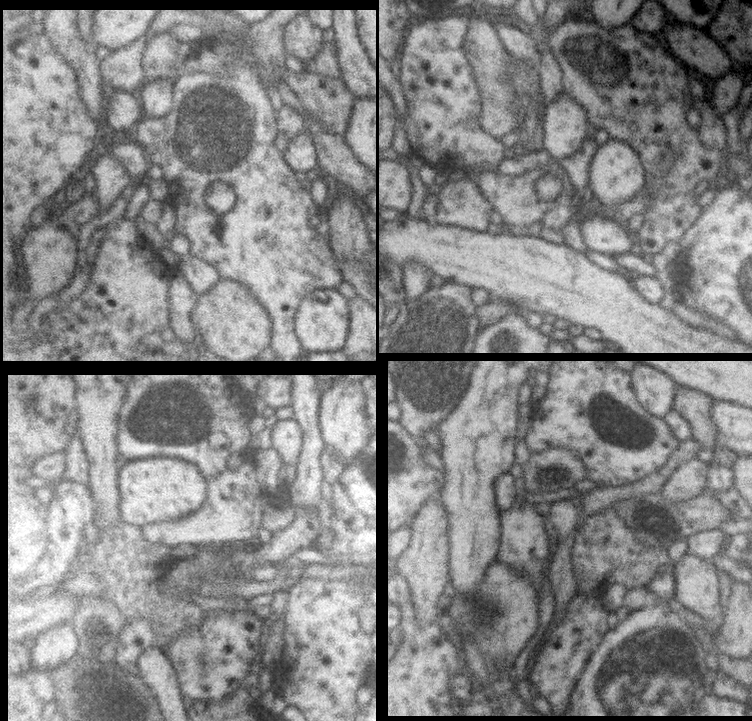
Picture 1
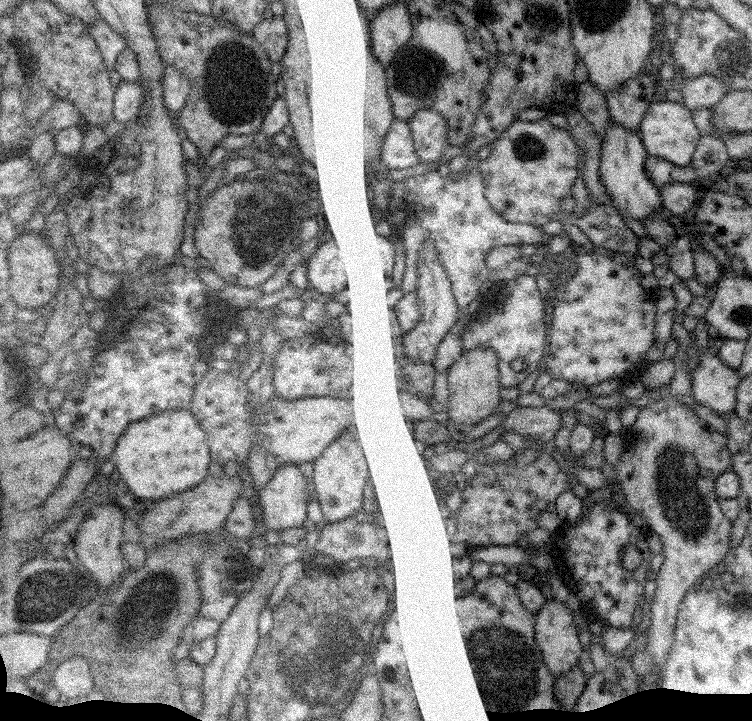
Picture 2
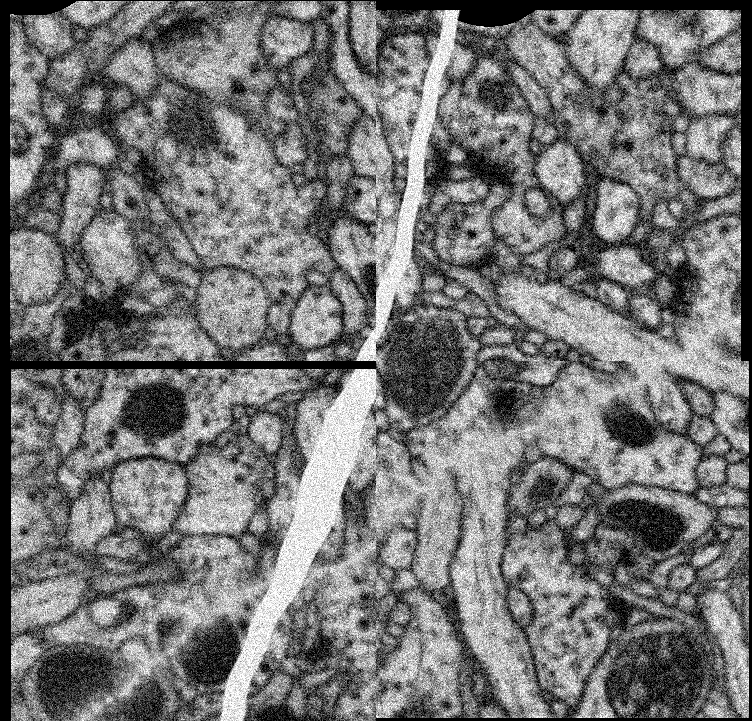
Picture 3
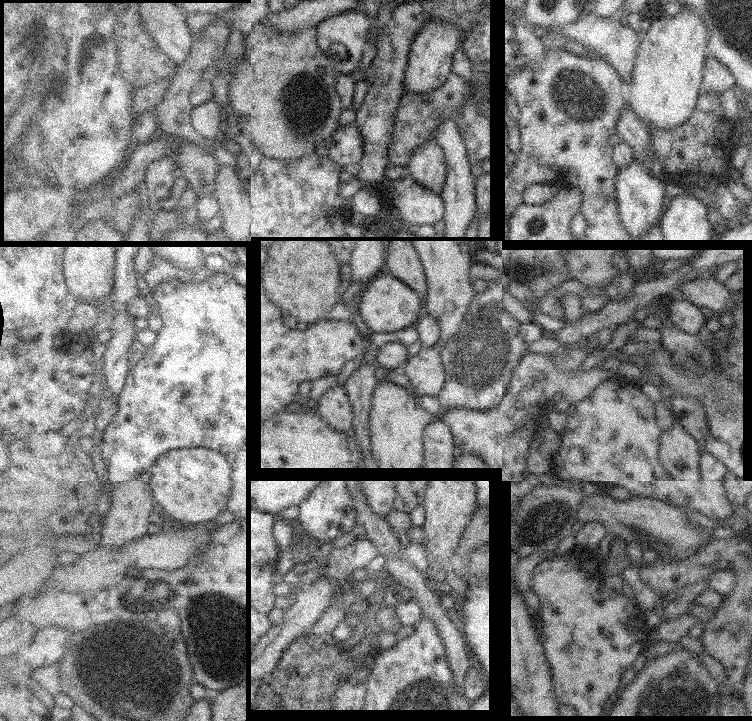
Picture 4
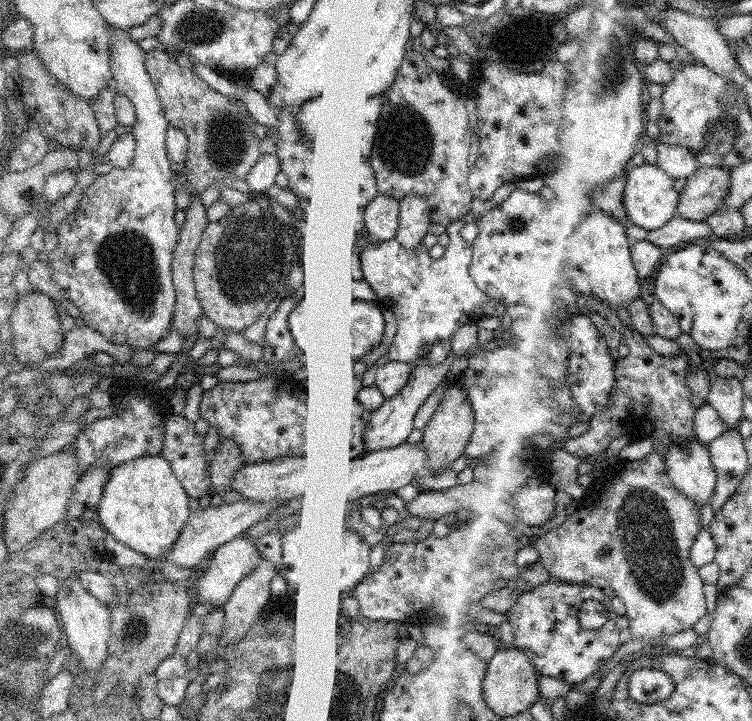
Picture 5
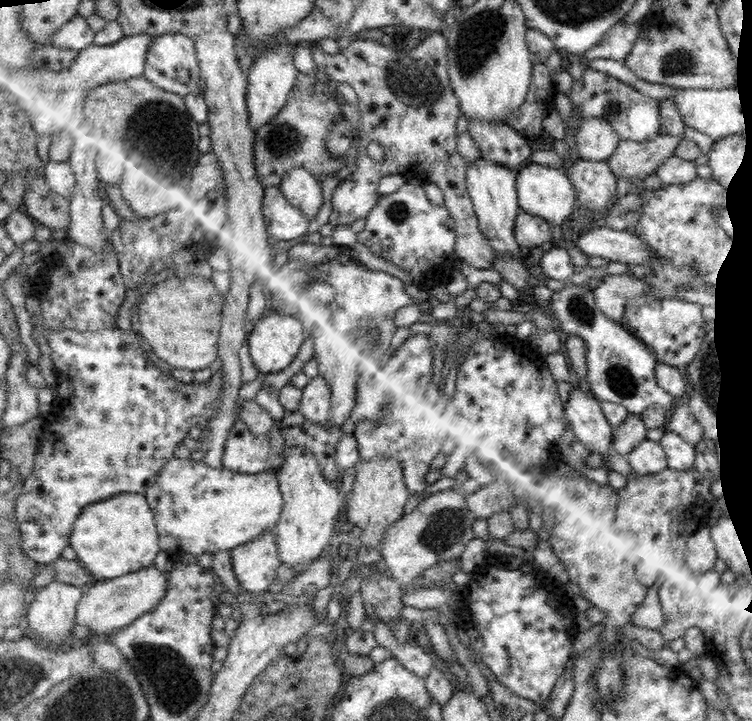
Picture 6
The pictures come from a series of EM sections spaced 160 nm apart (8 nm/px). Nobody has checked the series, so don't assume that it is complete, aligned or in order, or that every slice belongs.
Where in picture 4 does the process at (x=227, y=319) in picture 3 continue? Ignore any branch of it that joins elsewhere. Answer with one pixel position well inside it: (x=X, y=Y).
(x=303, y=277)

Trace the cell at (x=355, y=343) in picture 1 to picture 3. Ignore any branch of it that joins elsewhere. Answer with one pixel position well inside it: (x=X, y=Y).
(x=356, y=311)

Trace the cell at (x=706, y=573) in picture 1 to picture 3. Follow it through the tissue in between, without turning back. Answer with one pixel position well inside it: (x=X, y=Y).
(x=725, y=623)

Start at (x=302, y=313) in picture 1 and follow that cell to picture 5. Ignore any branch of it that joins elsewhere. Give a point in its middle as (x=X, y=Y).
(x=360, y=327)

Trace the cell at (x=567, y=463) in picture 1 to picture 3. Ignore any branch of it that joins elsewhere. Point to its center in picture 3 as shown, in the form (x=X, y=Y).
(x=544, y=482)

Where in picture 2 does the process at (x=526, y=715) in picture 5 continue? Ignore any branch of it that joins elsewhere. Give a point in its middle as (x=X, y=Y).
(x=569, y=688)

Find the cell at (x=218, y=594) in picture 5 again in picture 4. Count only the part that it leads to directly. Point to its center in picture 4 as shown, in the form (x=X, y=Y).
(x=330, y=512)

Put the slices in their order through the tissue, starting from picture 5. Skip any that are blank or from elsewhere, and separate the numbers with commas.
5, 2, 6, 4, 3, 1

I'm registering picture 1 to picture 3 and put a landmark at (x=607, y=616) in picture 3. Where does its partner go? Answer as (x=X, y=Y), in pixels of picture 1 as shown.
(x=600, y=615)

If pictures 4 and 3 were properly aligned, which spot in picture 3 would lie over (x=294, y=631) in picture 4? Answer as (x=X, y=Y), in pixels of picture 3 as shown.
(x=307, y=648)

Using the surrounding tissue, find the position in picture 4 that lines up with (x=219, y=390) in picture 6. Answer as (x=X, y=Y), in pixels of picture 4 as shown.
(x=331, y=342)

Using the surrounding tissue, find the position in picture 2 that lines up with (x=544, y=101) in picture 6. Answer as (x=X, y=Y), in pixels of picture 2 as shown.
(x=664, y=41)

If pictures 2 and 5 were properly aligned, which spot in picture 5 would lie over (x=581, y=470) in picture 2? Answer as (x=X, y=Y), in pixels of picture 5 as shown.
(x=543, y=528)

